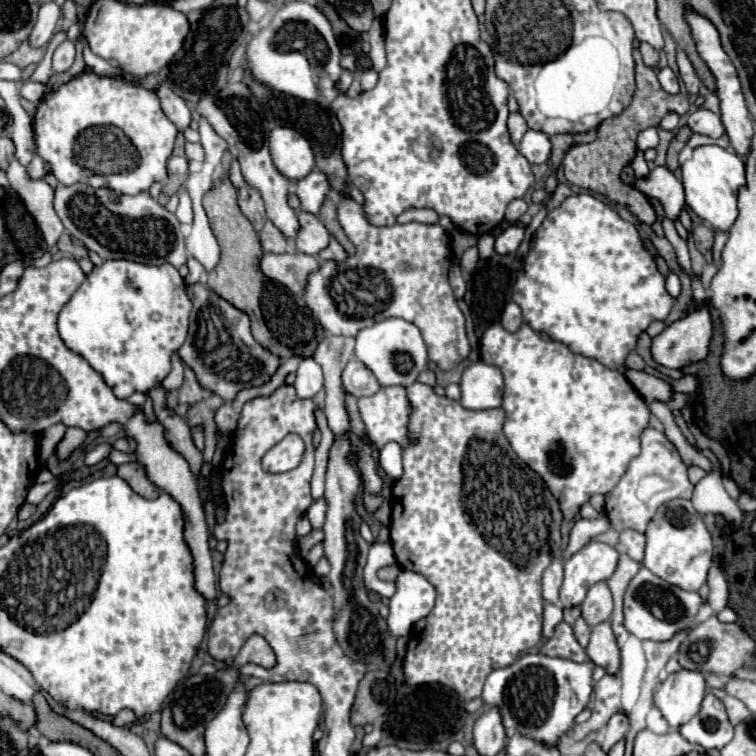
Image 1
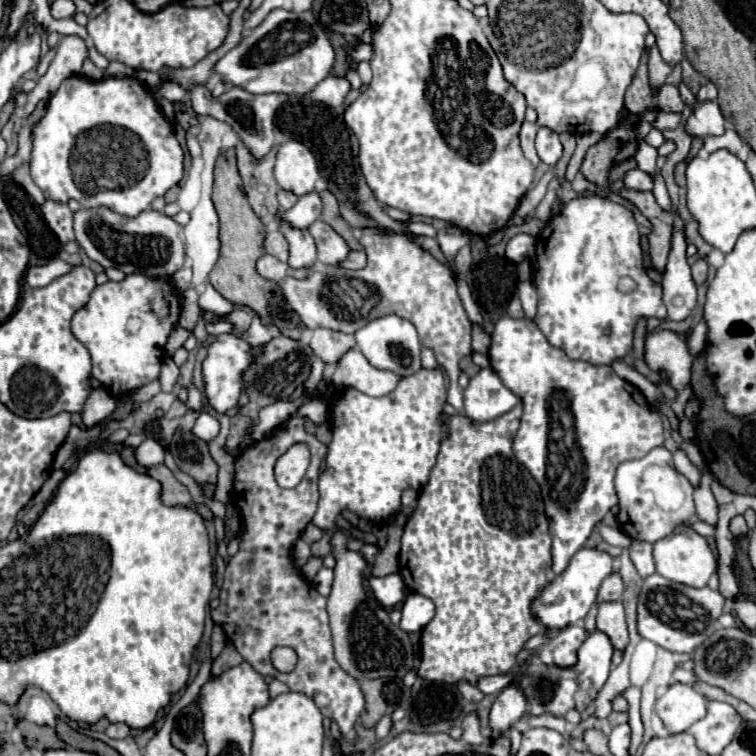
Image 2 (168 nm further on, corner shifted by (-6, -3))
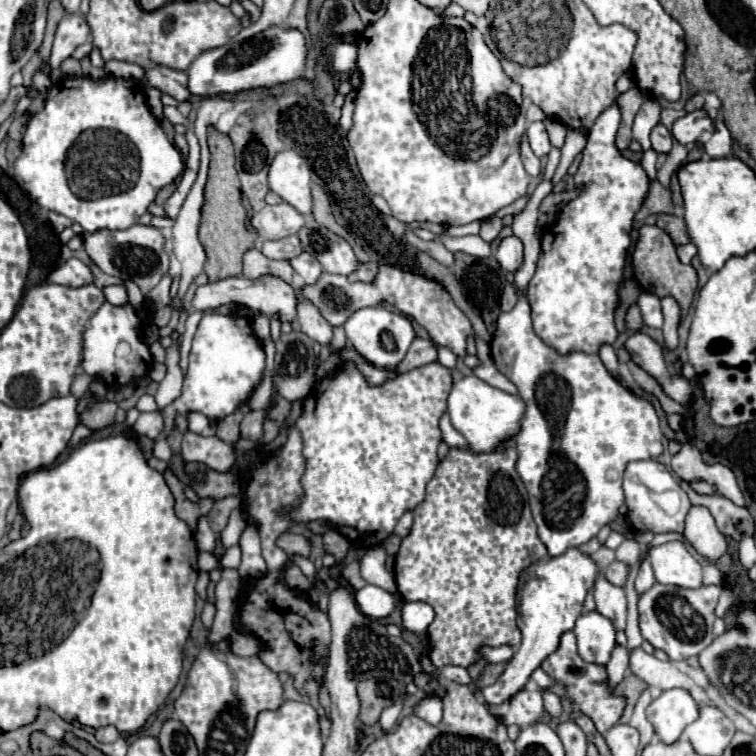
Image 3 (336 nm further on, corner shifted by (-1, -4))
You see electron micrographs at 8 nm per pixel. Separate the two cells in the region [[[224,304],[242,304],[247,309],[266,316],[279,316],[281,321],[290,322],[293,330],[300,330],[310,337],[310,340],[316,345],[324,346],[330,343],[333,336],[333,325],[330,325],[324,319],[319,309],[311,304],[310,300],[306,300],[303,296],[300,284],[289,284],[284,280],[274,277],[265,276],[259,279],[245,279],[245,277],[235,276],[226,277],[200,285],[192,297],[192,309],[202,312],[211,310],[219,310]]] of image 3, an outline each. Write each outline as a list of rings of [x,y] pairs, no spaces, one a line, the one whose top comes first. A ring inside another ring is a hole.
[[[235,276],[226,277],[200,285],[192,297],[192,309],[202,312],[211,310],[219,310],[224,304],[242,304],[247,309],[266,316],[279,316],[281,321],[290,322],[293,330],[299,330],[298,326],[298,310],[297,297],[295,297],[295,285],[289,284],[284,280],[274,277],[265,276],[259,279],[245,279],[245,277]]]
[[[295,285],[296,308],[298,310],[298,326],[302,333],[310,337],[316,345],[324,346],[330,343],[333,336],[333,325],[324,319],[319,309],[306,300],[301,285]]]

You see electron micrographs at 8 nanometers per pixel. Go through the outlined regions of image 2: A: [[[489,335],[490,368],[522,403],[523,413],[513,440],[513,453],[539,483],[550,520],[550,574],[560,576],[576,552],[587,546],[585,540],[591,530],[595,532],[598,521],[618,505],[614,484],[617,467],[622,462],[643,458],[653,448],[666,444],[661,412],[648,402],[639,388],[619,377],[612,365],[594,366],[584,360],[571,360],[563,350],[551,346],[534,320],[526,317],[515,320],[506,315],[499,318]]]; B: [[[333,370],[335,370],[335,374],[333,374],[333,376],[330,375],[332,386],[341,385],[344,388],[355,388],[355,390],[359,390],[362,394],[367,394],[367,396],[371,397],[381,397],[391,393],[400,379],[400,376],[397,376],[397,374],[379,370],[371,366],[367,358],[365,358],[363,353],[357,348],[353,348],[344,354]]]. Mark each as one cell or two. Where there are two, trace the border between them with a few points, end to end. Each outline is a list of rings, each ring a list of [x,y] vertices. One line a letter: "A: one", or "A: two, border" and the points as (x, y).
A: one
B: one

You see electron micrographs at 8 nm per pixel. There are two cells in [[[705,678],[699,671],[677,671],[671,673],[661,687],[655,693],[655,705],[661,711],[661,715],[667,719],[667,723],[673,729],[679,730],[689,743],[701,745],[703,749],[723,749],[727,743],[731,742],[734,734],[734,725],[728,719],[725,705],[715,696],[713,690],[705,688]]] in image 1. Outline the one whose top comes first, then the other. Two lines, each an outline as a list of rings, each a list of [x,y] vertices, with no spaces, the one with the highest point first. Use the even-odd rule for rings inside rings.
[[[677,671],[671,673],[655,693],[655,705],[667,723],[673,729],[679,730],[681,725],[689,722],[700,713],[702,701],[708,687],[705,688],[705,678],[699,671]]]
[[[707,690],[700,713],[681,725],[679,734],[689,743],[701,745],[705,750],[720,750],[733,739],[734,725],[728,719],[725,705],[719,701],[713,690]]]

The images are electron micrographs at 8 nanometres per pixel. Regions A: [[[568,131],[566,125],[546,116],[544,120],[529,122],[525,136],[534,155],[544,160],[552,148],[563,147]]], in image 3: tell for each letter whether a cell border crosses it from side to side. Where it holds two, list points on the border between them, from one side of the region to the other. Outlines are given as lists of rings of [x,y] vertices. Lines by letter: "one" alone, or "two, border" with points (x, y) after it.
A: two, border (543, 120), (549, 142), (553, 147)

